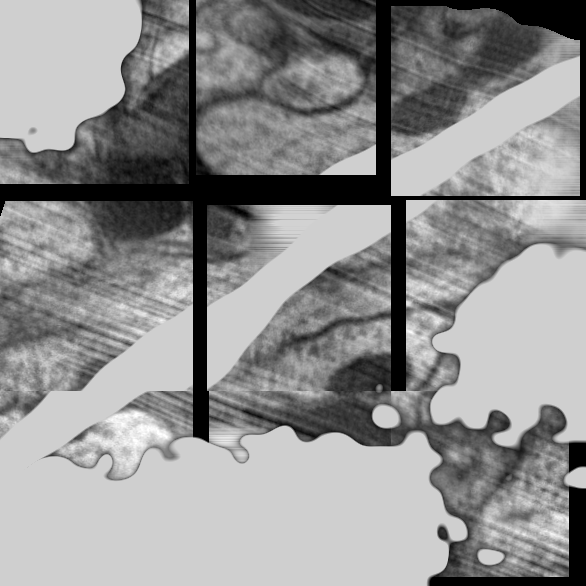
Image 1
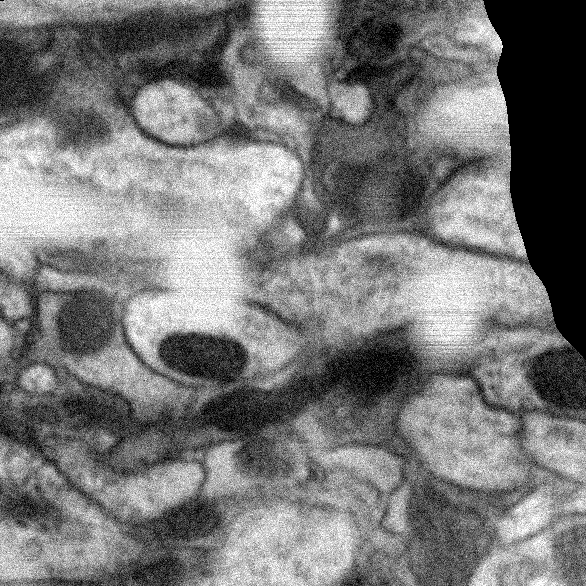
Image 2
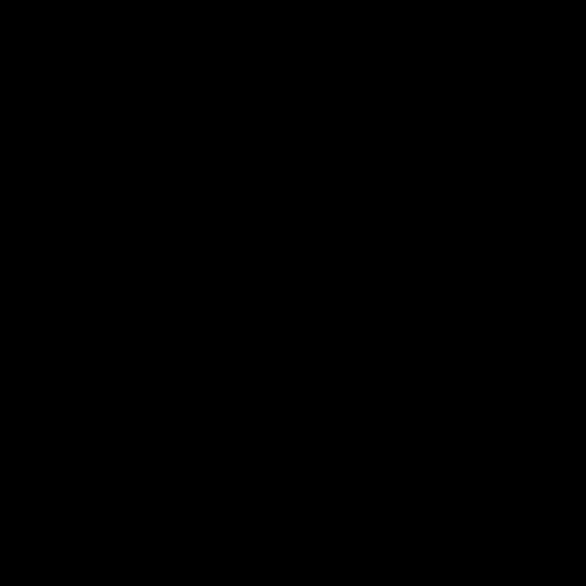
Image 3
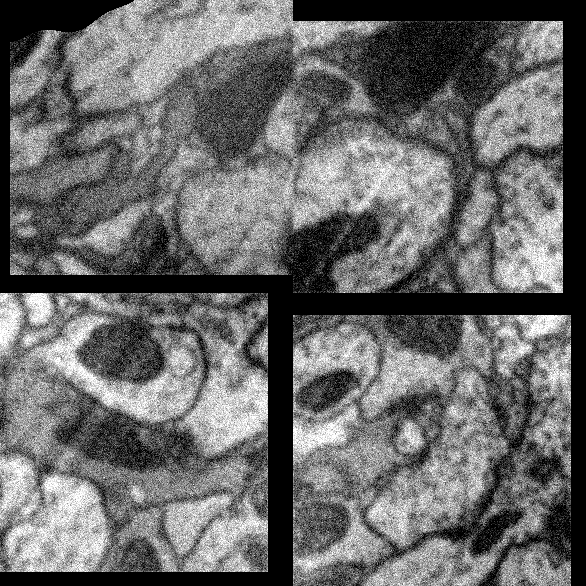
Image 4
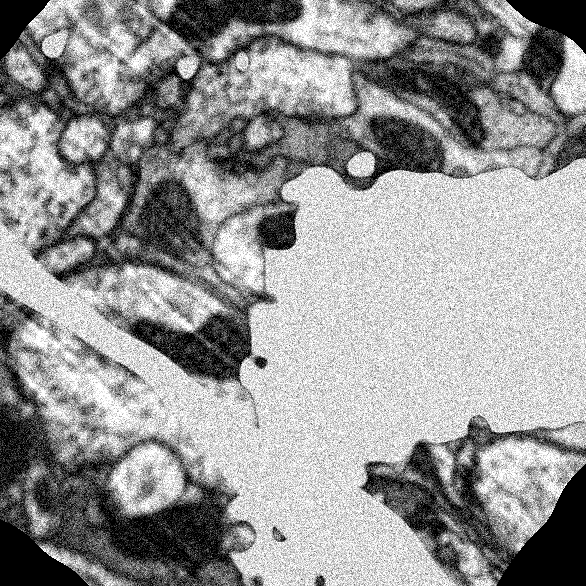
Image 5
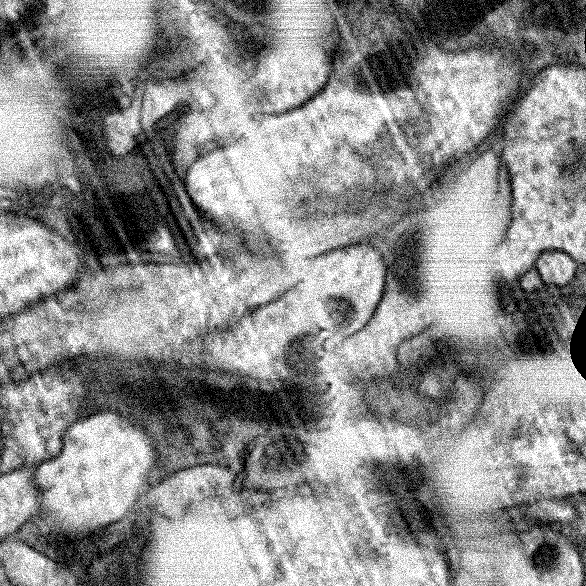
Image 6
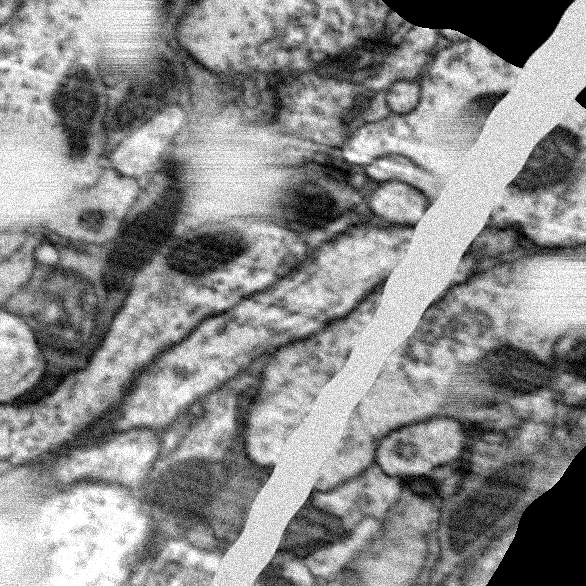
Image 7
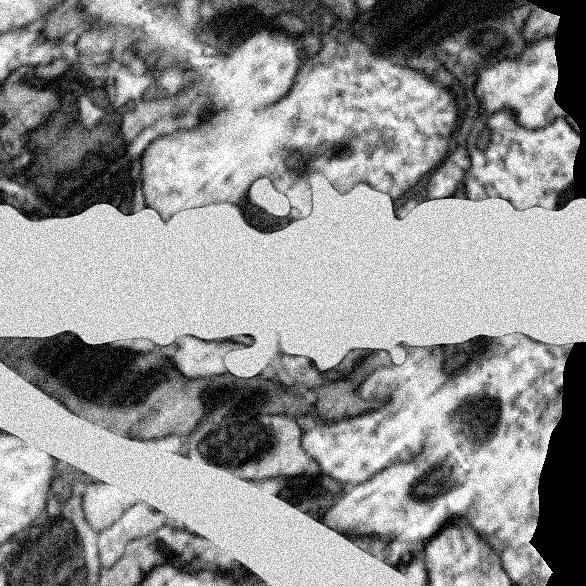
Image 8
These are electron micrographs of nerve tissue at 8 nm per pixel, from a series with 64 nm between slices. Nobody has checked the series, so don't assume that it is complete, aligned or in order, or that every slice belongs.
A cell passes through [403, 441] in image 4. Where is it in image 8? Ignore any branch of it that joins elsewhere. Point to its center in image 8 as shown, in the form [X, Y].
[382, 383]

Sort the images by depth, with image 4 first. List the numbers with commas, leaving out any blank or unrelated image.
4, 5, 8, 2, 6, 1, 7

